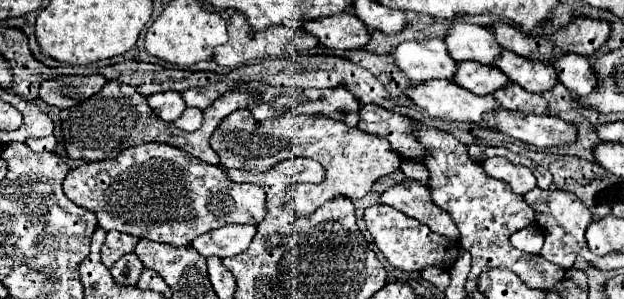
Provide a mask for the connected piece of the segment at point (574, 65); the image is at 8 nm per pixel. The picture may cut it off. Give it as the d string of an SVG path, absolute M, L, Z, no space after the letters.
M562 55L556 63L558 81L574 95L574 97L586 97L594 87L598 85L598 79L582 55Z

